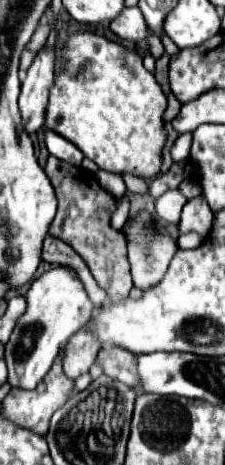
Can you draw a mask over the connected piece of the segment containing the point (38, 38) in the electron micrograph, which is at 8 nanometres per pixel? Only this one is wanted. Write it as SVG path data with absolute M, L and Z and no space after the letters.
M44 25L42 28L37 28L31 37L30 42L25 47L26 49L37 53L42 49L50 33L49 25Z

